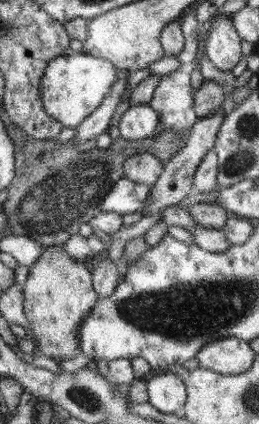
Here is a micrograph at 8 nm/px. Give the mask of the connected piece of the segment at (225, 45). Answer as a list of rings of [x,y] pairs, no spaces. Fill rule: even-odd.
[[[212,18],[212,28],[206,38],[205,53],[220,72],[230,72],[242,60],[240,38],[230,19]]]

